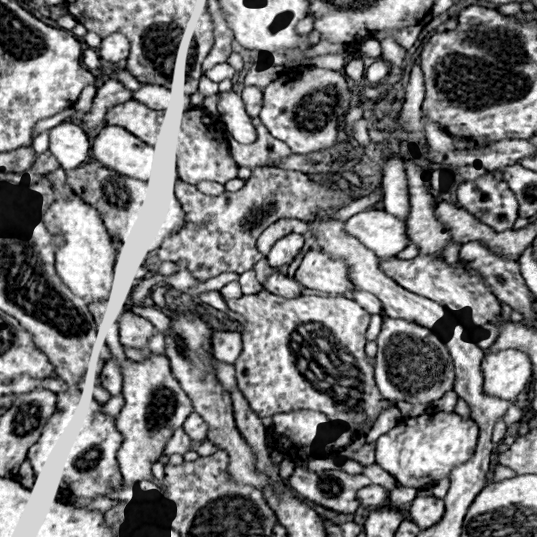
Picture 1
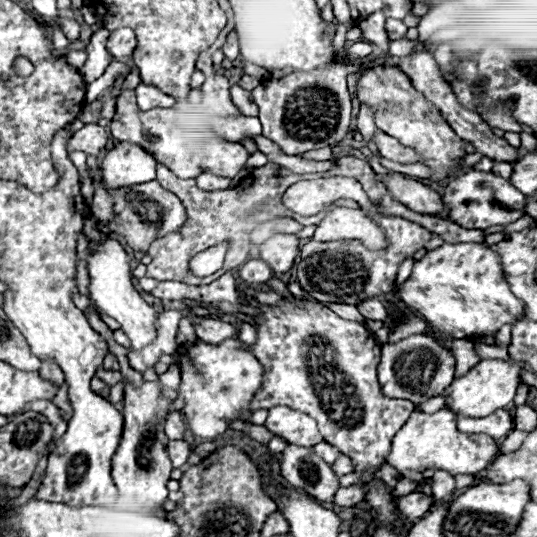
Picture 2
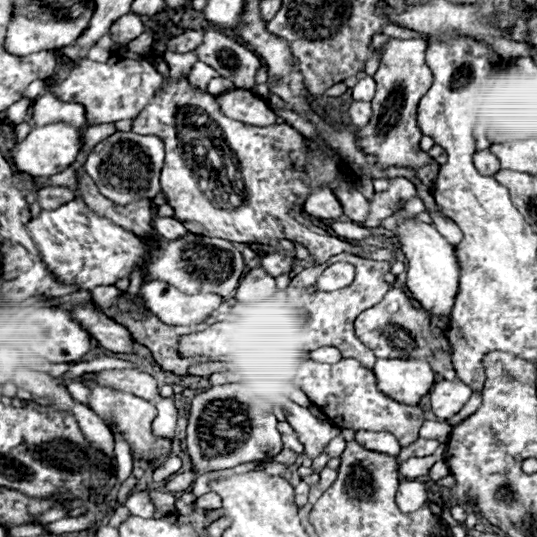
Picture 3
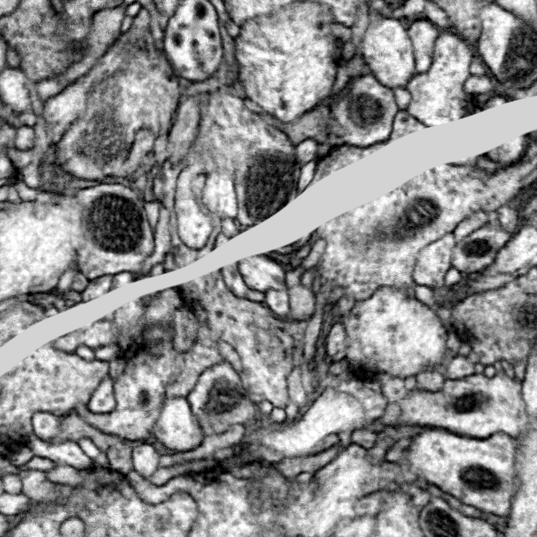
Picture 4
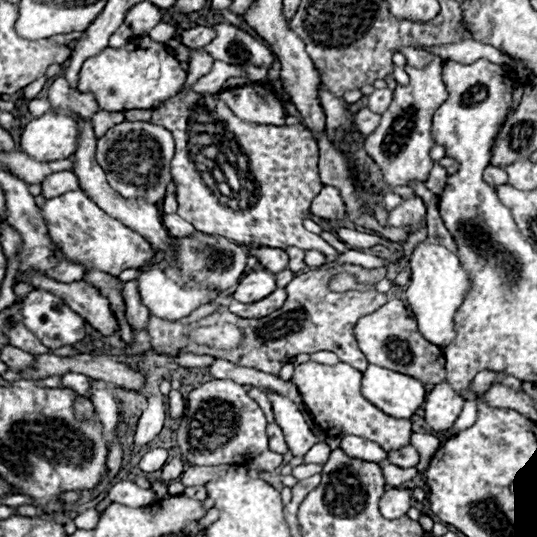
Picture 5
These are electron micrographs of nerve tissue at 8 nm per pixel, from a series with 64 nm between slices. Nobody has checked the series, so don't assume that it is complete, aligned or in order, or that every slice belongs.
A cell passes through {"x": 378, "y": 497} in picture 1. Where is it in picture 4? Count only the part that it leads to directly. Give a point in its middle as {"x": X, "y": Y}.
{"x": 509, "y": 218}

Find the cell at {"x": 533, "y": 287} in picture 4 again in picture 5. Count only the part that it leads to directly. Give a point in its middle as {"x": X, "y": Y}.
{"x": 290, "y": 2}

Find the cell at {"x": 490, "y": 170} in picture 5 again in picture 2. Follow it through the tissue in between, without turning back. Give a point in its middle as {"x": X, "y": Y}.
{"x": 49, "y": 370}

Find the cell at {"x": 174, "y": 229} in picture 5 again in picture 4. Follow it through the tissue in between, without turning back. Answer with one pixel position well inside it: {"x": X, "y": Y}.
{"x": 307, "y": 150}

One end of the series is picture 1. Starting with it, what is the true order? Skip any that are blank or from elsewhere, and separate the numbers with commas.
1, 5, 3, 2, 4

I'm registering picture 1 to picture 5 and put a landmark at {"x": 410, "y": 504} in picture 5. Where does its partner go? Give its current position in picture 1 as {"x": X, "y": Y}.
{"x": 98, "y": 45}

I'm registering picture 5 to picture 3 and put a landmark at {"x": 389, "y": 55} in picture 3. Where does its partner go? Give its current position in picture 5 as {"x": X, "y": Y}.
{"x": 405, "y": 65}

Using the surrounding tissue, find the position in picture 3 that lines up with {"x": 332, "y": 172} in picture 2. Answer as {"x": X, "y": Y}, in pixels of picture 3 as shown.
{"x": 203, "y": 364}

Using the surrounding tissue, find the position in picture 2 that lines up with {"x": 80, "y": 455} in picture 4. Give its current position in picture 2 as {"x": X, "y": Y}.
{"x": 93, "y": 75}

